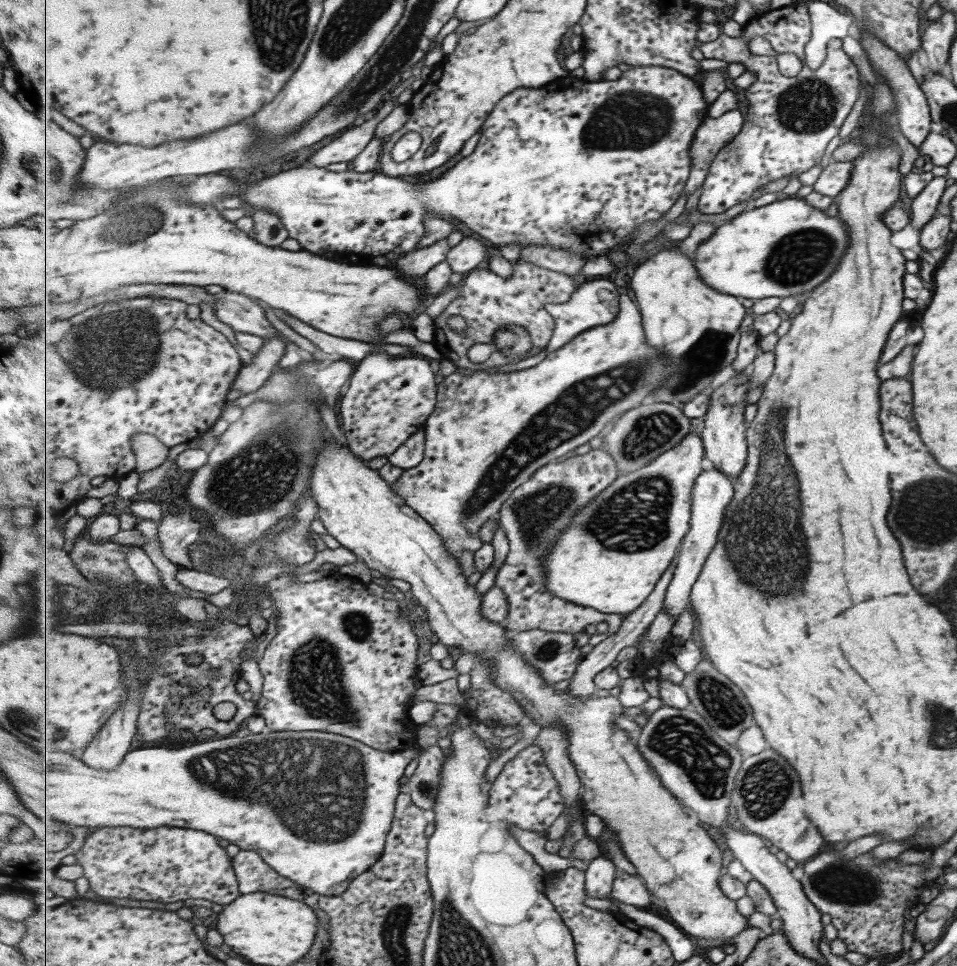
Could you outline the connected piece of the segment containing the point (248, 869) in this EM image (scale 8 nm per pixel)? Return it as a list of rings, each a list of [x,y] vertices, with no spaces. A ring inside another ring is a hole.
[[[240,850],[233,859],[242,894],[285,890],[285,888],[293,888],[293,886],[305,891],[305,888],[297,885],[294,880],[278,874],[264,862],[264,858],[258,852]]]

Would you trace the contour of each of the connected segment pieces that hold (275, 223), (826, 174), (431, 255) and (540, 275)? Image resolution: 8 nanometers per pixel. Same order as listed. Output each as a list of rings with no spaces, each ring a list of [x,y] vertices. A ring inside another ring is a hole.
[[[256,209],[254,212],[256,238],[267,246],[279,247],[290,238],[288,228],[282,218],[267,209]]]
[[[852,161],[829,162],[812,184],[812,190],[834,198],[846,188],[853,170]]]
[[[444,238],[434,245],[408,253],[407,256],[393,262],[391,266],[397,269],[406,279],[417,280],[419,276],[425,276],[429,270],[435,268],[436,264],[445,261],[451,249],[449,240]]]
[[[518,258],[513,261],[514,275],[510,278],[503,278],[499,274],[495,274],[495,271],[488,269],[480,269],[470,271],[464,276],[464,284],[461,285],[461,292],[459,295],[447,305],[441,314],[434,320],[436,323],[436,341],[434,342],[437,350],[441,356],[449,361],[452,361],[457,368],[473,369],[474,371],[485,371],[495,367],[505,366],[507,364],[516,364],[517,361],[521,361],[527,357],[535,357],[537,354],[544,352],[550,346],[550,342],[554,337],[556,330],[555,319],[549,315],[548,307],[551,303],[554,305],[563,304],[569,302],[571,297],[574,296],[576,290],[579,288],[578,279],[561,273],[555,270],[549,270],[547,267],[537,266],[534,262],[527,262],[525,258]],[[451,316],[463,316],[469,324],[469,329],[463,331],[463,333],[457,333],[449,327],[449,318]],[[507,324],[521,324],[521,326],[527,329],[531,339],[533,339],[533,350],[529,350],[529,354],[521,356],[521,358],[505,358],[501,352],[495,351],[484,363],[473,364],[469,360],[469,348],[474,344],[492,344],[494,341],[494,335],[497,333],[497,329],[501,327],[507,327]]]

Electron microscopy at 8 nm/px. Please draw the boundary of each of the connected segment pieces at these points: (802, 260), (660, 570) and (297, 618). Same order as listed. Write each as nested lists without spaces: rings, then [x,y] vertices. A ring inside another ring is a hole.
[[[797,196],[745,210],[735,220],[721,226],[711,242],[705,242],[699,248],[695,260],[703,280],[725,294],[757,299],[787,298],[813,290],[813,286],[821,284],[837,268],[839,258],[849,244],[846,226],[839,217],[827,216],[825,211],[809,206]]]
[[[691,431],[674,449],[661,454],[643,469],[621,476],[599,498],[595,498],[585,510],[581,510],[567,532],[556,542],[546,558],[546,587],[555,596],[581,606],[588,606],[605,614],[633,613],[651,597],[658,582],[671,565],[675,564],[680,547],[690,532],[692,497],[698,476],[703,472],[706,446],[702,435]]]
[[[281,573],[277,575],[271,582],[266,584],[266,588],[270,591],[273,601],[274,612],[276,612],[276,635],[268,644],[264,655],[259,661],[260,669],[264,676],[264,689],[262,697],[257,702],[257,714],[261,715],[267,723],[271,731],[295,731],[303,733],[306,731],[321,731],[340,734],[355,740],[367,743],[369,746],[375,747],[377,750],[384,751],[404,751],[405,749],[419,749],[417,745],[417,735],[412,729],[405,725],[405,721],[409,720],[408,708],[415,702],[415,695],[418,688],[424,684],[419,680],[417,672],[417,658],[419,658],[419,639],[417,634],[413,632],[413,628],[418,624],[419,620],[414,619],[401,608],[402,603],[396,599],[385,600],[381,596],[371,596],[365,592],[365,584],[361,586],[361,582],[351,580],[347,586],[345,582],[339,580],[331,580],[327,576],[327,580],[320,579],[319,586],[311,586],[310,583],[299,583],[297,574]]]

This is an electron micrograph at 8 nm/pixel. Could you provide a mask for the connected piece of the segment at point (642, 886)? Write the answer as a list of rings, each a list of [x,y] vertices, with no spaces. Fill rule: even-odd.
[[[620,872],[614,880],[612,895],[621,902],[632,904],[642,909],[654,901],[652,892],[639,876]]]

